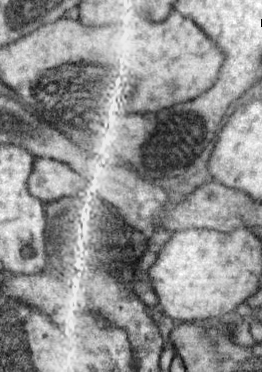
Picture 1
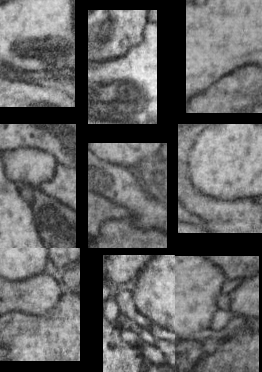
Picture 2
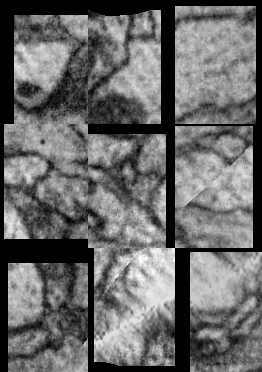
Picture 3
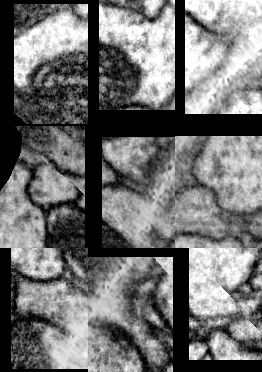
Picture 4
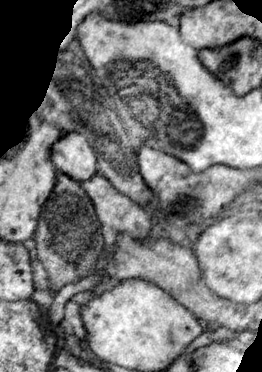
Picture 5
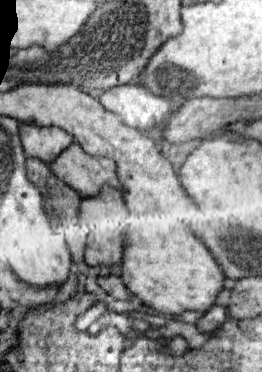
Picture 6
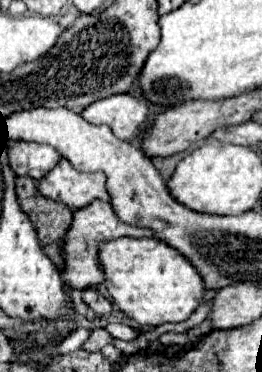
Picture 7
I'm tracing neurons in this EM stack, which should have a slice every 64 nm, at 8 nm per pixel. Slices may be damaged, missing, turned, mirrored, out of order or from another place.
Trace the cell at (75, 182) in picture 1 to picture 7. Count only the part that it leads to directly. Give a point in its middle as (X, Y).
(31, 160)

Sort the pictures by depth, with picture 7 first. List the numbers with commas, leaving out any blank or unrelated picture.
7, 6, 3, 2, 5, 4, 1

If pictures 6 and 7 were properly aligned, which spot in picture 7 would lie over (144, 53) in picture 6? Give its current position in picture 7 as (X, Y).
(126, 65)

